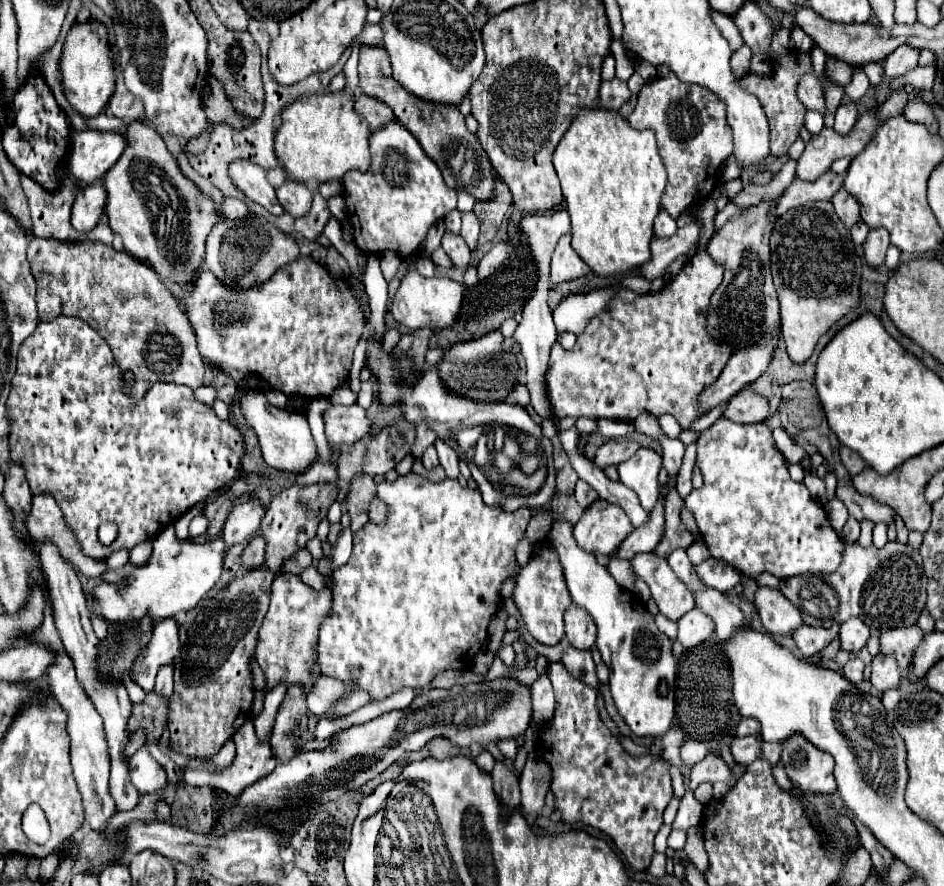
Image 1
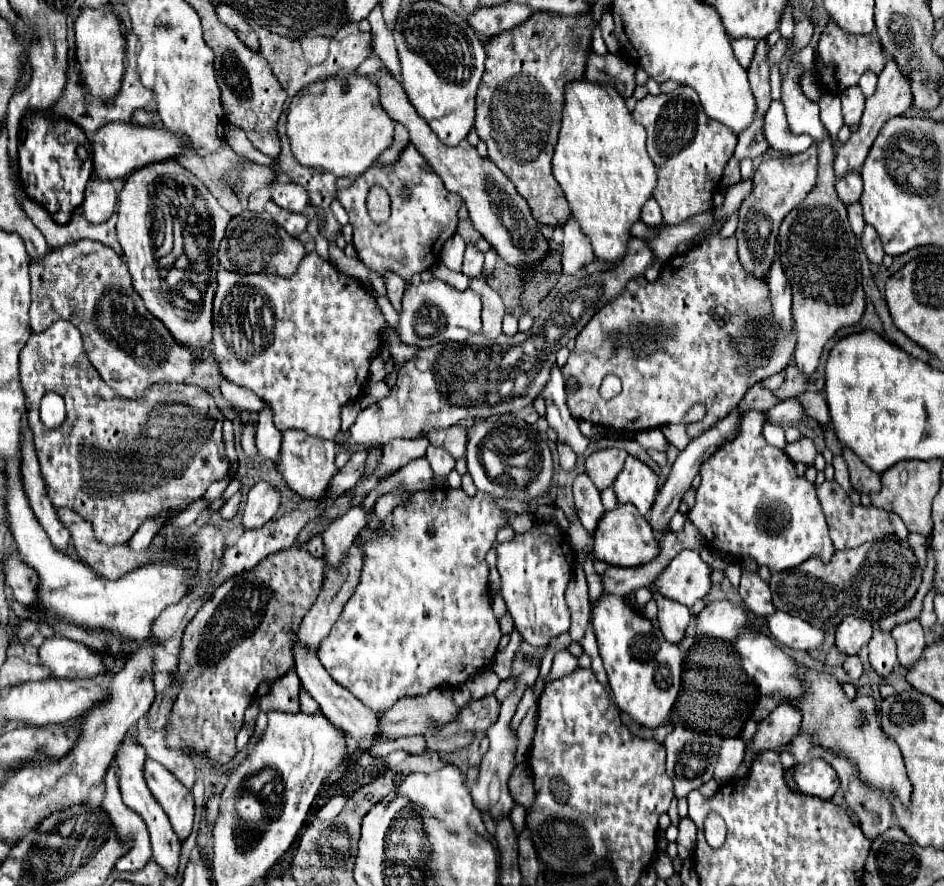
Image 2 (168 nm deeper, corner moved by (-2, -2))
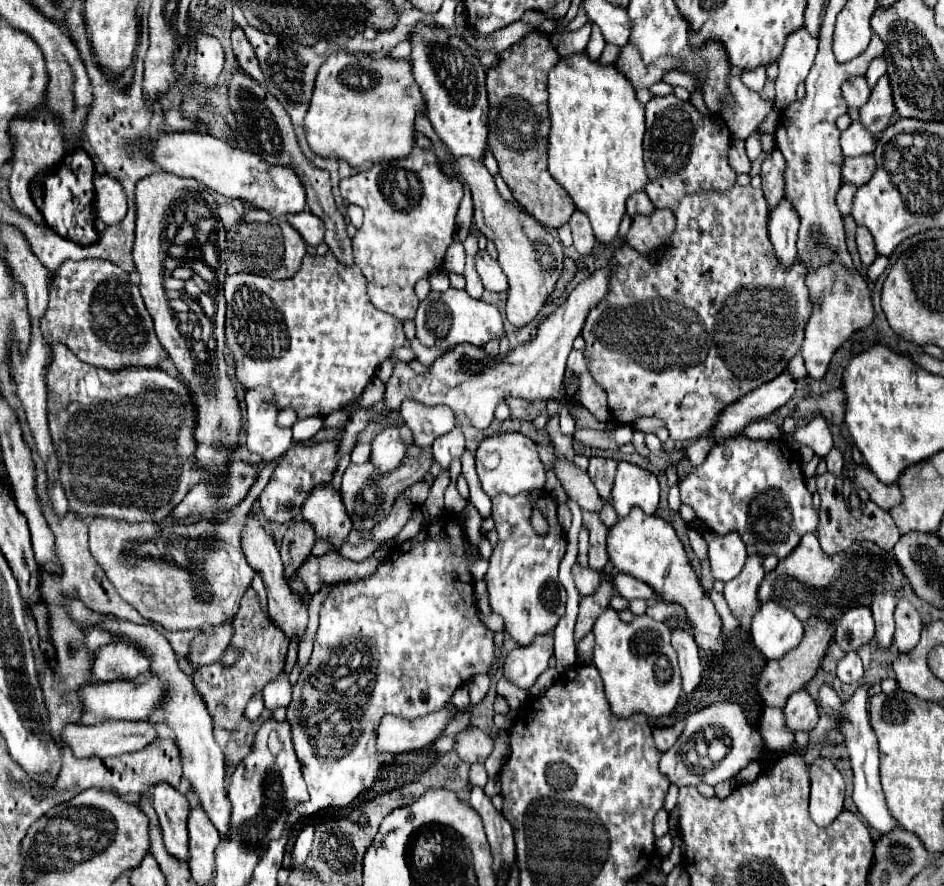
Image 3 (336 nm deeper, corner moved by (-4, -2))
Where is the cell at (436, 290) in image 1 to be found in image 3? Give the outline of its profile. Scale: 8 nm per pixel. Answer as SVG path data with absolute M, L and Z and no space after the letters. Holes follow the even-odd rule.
M449 289L445 293L439 293L439 291L431 291L419 305L417 309L417 317L415 317L415 325L417 325L417 339L427 345L427 347L433 347L433 345L439 345L443 349L449 349L457 343L471 343L471 345L477 345L477 347L485 347L491 339L501 339L505 335L505 329L503 329L503 319L497 311L495 305L487 305L479 299L471 299L465 291L457 291L457 289ZM441 301L445 307L447 307L447 315L451 319L451 325L447 329L447 333L443 337L435 335L429 327L427 327L427 313L429 313L429 307L433 303Z

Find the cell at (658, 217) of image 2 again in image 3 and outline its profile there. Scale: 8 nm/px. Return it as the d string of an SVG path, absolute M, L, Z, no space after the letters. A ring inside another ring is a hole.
M637 191L633 193L633 197L629 197L627 201L627 213L633 215L649 215L653 211L653 203L649 201L645 191Z

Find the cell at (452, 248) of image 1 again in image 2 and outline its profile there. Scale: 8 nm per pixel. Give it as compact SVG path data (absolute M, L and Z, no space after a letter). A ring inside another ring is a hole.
M467 245L465 257L463 257L463 273L469 277L477 277L483 269L483 253L475 245Z

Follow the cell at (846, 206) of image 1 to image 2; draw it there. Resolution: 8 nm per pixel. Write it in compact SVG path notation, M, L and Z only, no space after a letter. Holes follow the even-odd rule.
M851 171L845 175L843 181L837 183L837 195L839 199L843 201L843 205L853 205L855 201L859 201L861 197L861 191L863 191L863 183L861 183L861 175L859 171Z

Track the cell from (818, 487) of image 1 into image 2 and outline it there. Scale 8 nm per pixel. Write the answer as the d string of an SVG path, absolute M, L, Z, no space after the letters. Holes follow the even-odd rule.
M825 481L823 485L819 485L817 487L817 497L819 497L819 503L823 507L823 513L827 517L827 525L829 525L829 533L831 533L831 539L833 539L835 549L859 547L861 543L885 539L889 533L893 533L893 527L889 525L889 519L887 519L887 511L877 509L877 507L871 507L871 509L857 507L857 509L853 509L851 499L839 487L837 481Z

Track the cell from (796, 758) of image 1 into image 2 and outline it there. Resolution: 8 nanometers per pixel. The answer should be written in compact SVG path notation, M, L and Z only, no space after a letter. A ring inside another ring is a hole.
M815 759L809 765L795 765L793 779L805 795L815 795L829 801L839 789L839 777L825 759Z

